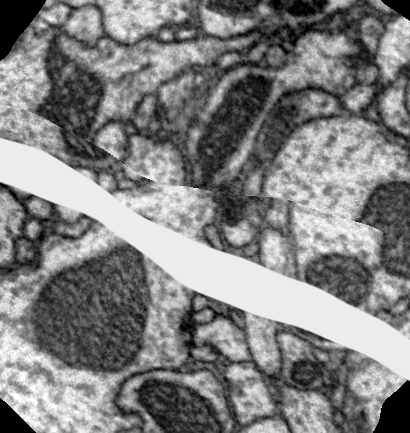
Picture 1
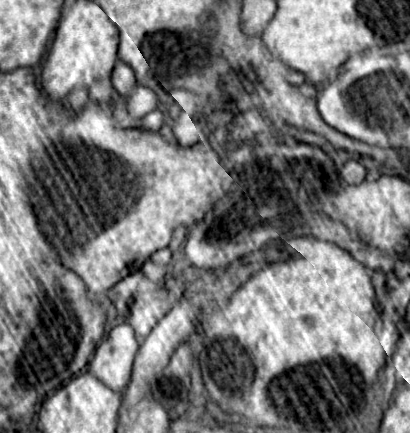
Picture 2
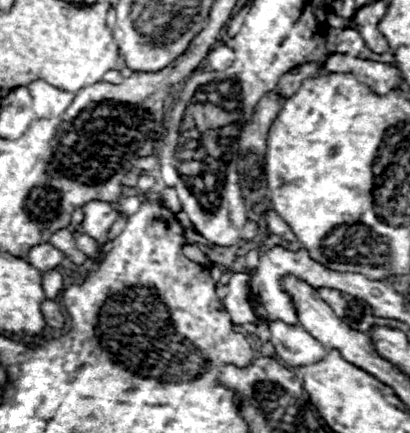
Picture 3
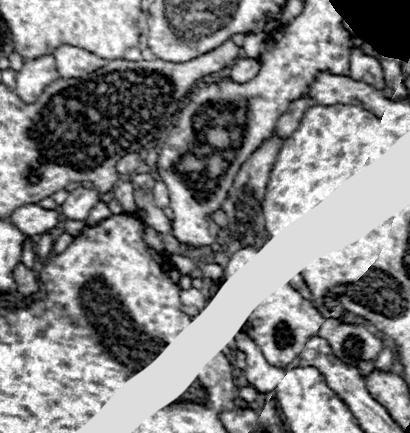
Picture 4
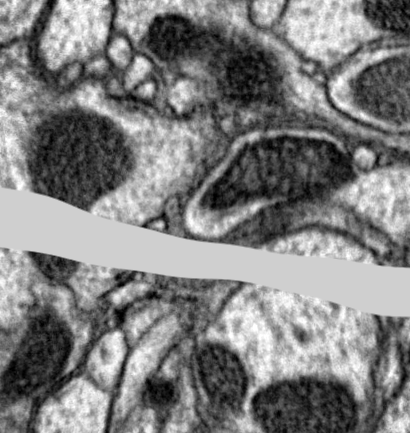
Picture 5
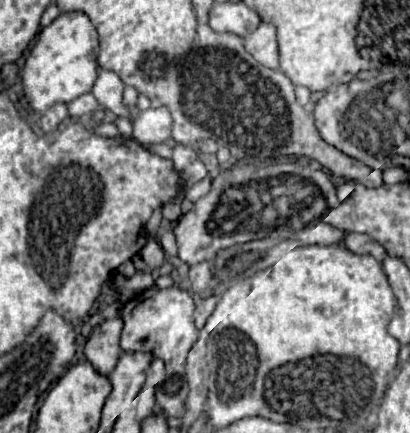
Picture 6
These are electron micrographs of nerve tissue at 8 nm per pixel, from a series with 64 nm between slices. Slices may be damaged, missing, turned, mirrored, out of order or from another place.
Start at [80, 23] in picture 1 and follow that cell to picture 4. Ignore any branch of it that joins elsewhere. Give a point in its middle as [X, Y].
[75, 62]

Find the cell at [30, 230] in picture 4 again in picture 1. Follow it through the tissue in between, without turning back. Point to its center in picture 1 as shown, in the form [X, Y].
[41, 208]

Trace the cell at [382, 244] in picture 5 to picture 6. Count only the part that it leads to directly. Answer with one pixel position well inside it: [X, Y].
[361, 245]

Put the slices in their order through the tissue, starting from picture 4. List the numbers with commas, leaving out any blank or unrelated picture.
4, 6, 3, 5, 2, 1

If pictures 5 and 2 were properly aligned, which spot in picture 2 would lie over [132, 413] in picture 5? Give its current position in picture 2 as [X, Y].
[141, 414]

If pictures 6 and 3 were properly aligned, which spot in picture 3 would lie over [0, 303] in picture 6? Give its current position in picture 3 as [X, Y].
[218, 426]

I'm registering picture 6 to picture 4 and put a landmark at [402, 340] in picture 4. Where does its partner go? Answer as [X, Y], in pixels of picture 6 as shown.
[203, 430]

